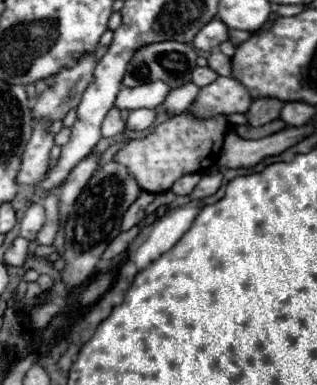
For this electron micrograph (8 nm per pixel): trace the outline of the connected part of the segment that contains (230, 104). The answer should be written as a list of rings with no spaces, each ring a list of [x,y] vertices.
[[[217,77],[211,85],[201,87],[197,99],[189,107],[189,115],[209,119],[215,115],[245,113],[251,105],[251,95],[233,77]]]

